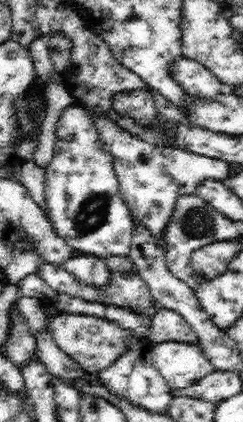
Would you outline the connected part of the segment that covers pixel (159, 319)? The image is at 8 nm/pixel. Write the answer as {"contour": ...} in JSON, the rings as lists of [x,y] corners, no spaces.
{"contour":[[[174,312],[151,313],[151,326],[147,337],[149,345],[162,344],[162,342],[182,342],[197,344],[198,335],[186,320]]]}

